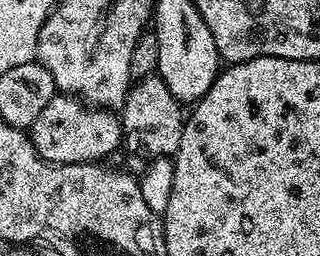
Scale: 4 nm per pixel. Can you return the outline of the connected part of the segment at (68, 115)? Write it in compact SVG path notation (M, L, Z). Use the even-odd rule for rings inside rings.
M57 92L50 103L46 103L42 115L34 119L30 136L42 160L55 165L100 163L122 145L120 118L113 110L97 109L95 105L87 105L80 98L62 92Z

